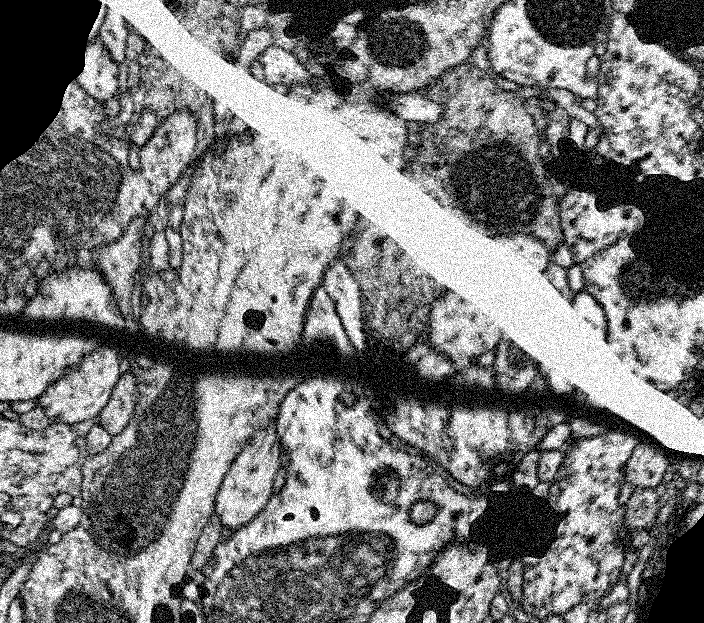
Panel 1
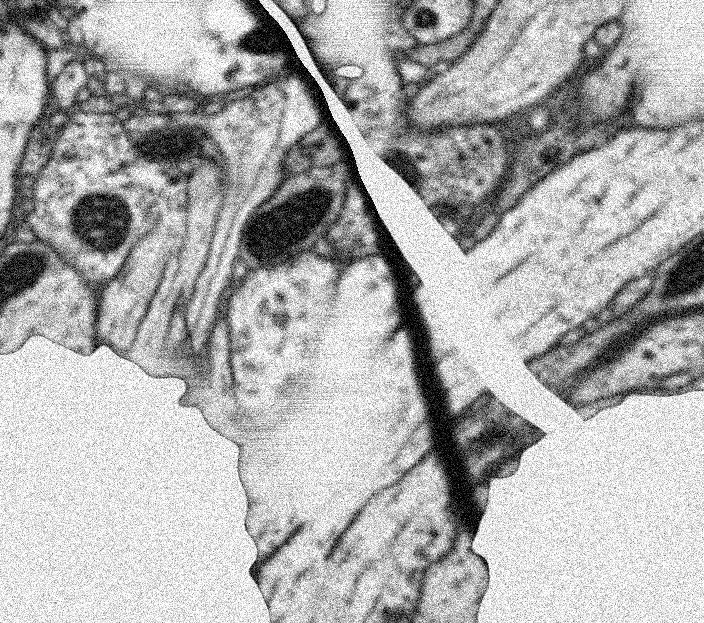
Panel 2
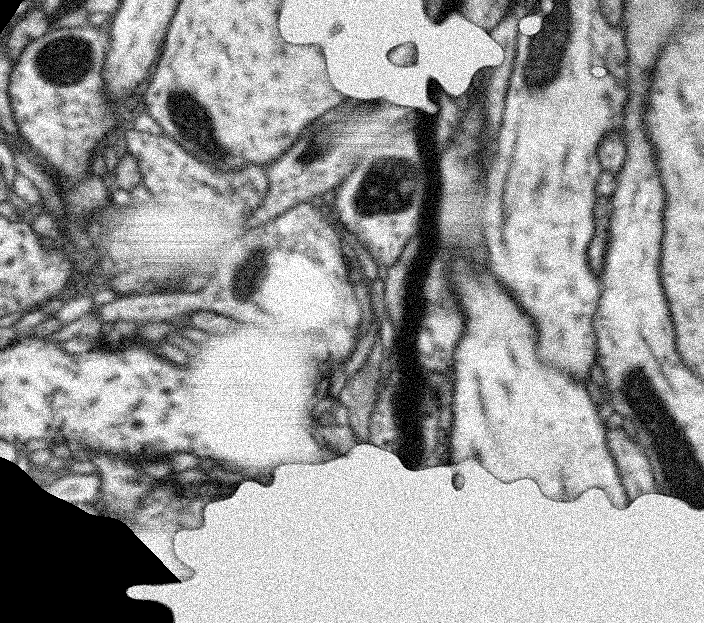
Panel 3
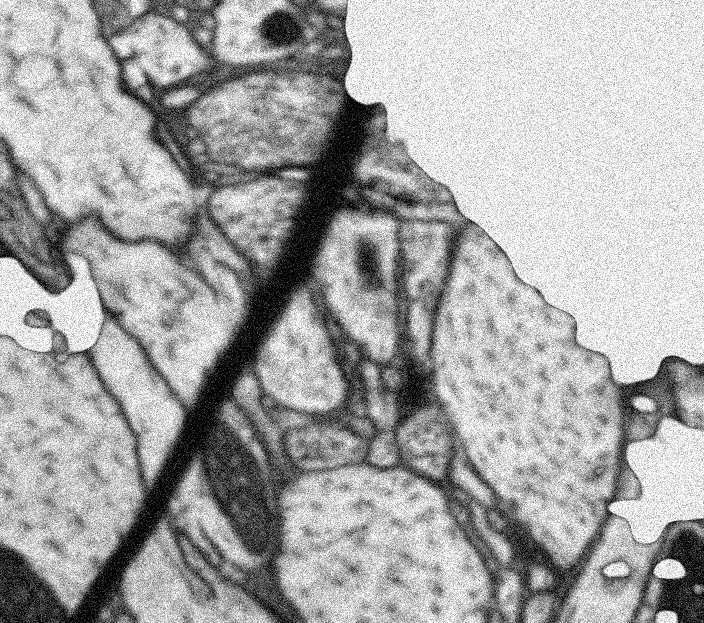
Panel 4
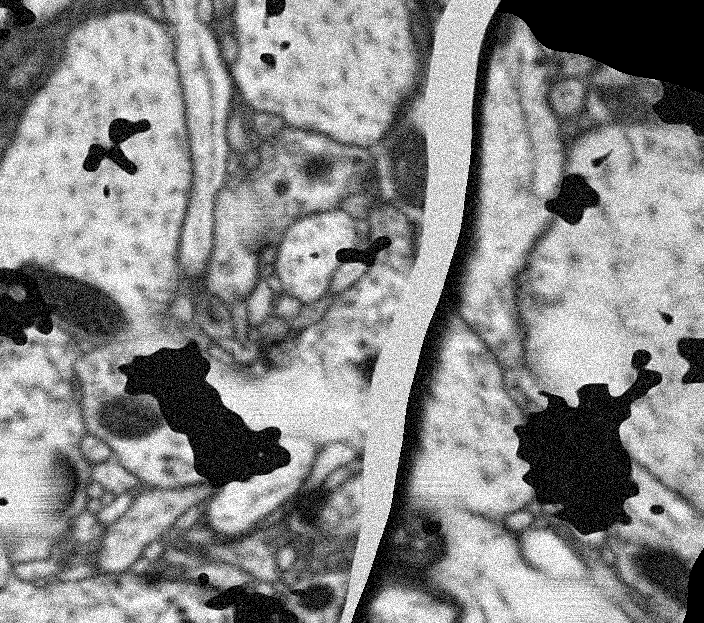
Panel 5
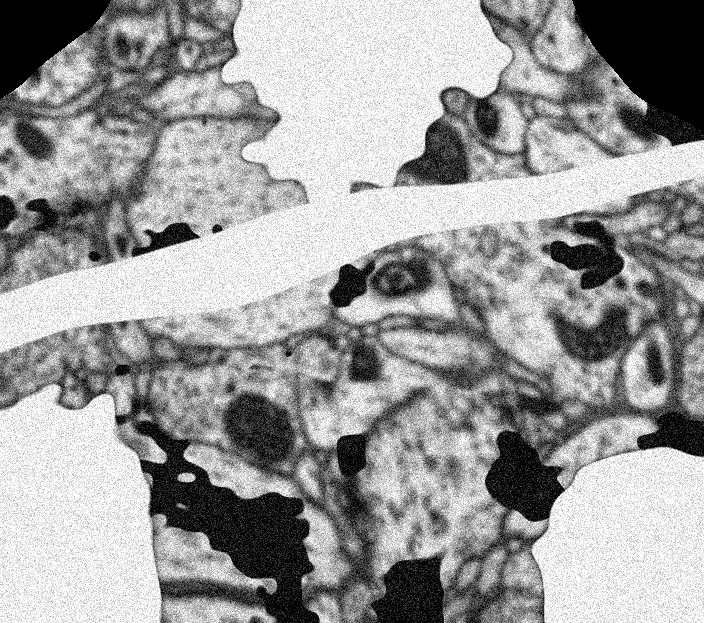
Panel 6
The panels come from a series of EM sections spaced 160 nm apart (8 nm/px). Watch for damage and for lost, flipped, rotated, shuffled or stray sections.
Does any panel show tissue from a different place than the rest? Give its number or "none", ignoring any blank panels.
1

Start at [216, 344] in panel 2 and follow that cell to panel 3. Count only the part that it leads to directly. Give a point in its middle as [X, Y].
[293, 281]

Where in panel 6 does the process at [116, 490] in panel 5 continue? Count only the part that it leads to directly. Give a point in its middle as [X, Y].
[500, 121]

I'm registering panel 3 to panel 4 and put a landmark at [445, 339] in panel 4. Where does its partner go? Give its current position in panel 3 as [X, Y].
[345, 109]

